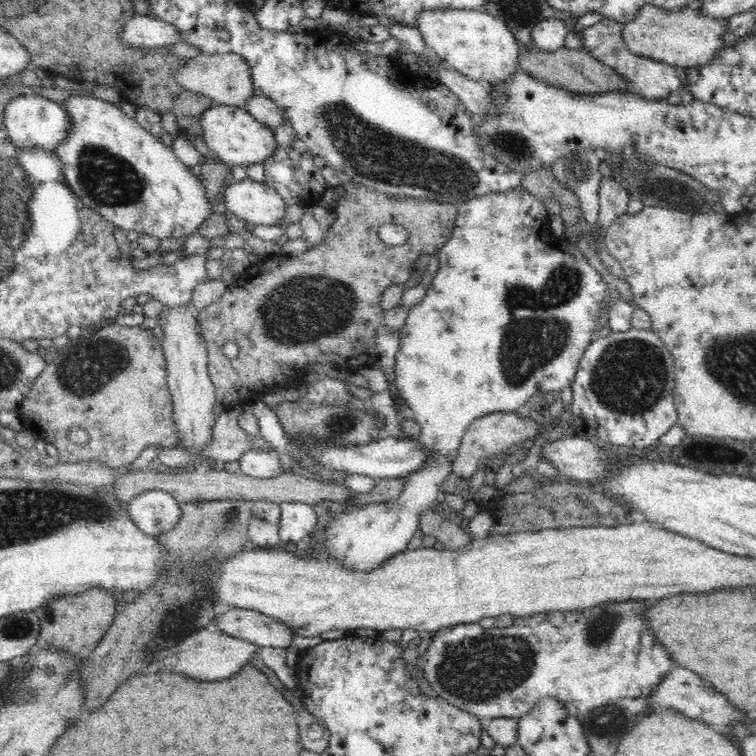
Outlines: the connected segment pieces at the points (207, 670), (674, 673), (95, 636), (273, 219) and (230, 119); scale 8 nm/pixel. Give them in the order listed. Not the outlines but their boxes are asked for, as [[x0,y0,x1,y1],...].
[[147,628,259,680],[646,668,749,725],[35,586,116,657],[221,177,286,226],[198,105,278,166]]

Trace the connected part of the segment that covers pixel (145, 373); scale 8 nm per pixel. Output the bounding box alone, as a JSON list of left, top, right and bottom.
[18,322,179,471]

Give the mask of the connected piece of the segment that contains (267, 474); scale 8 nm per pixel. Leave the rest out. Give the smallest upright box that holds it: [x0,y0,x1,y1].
[239,449,284,478]

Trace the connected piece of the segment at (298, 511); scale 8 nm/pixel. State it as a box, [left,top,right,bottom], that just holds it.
[279,502,318,548]

